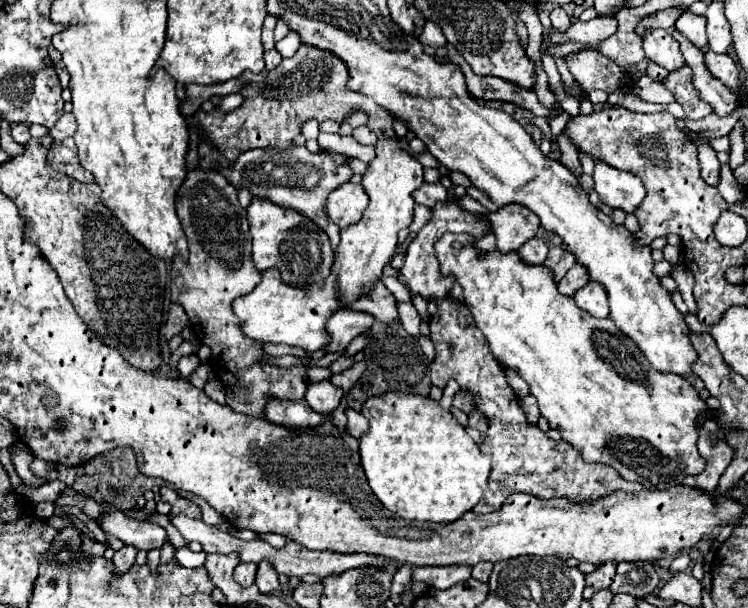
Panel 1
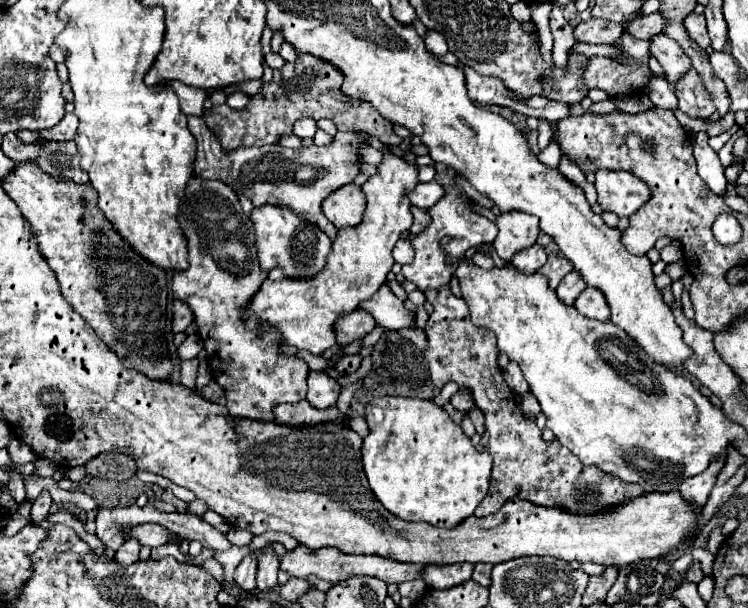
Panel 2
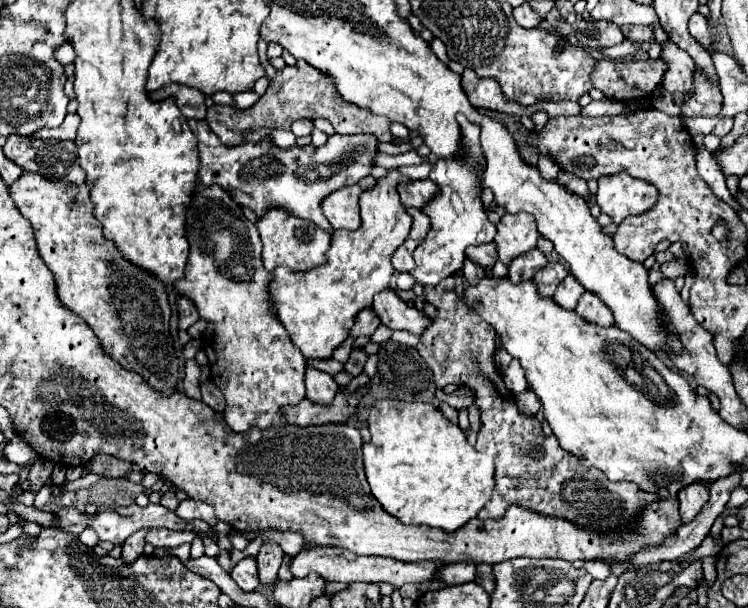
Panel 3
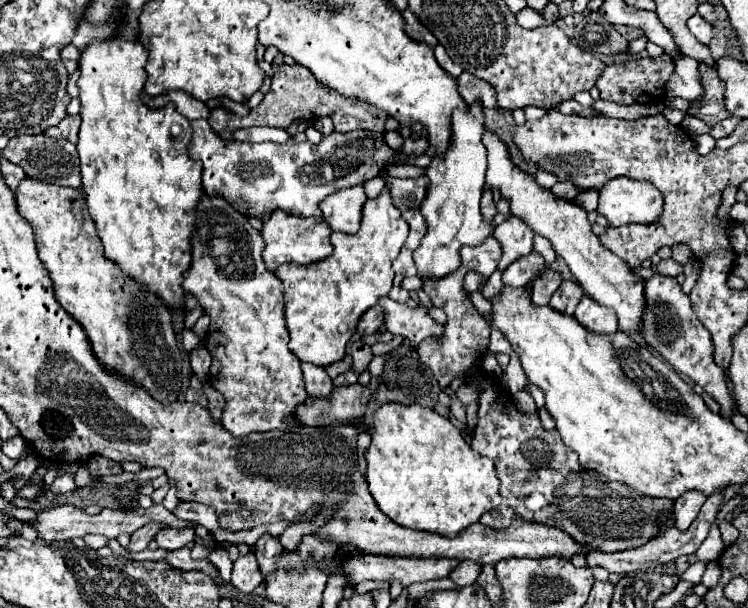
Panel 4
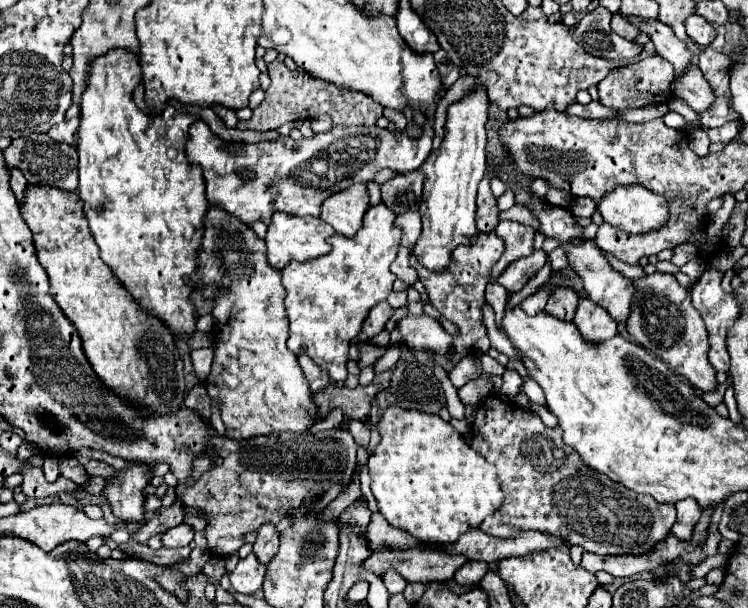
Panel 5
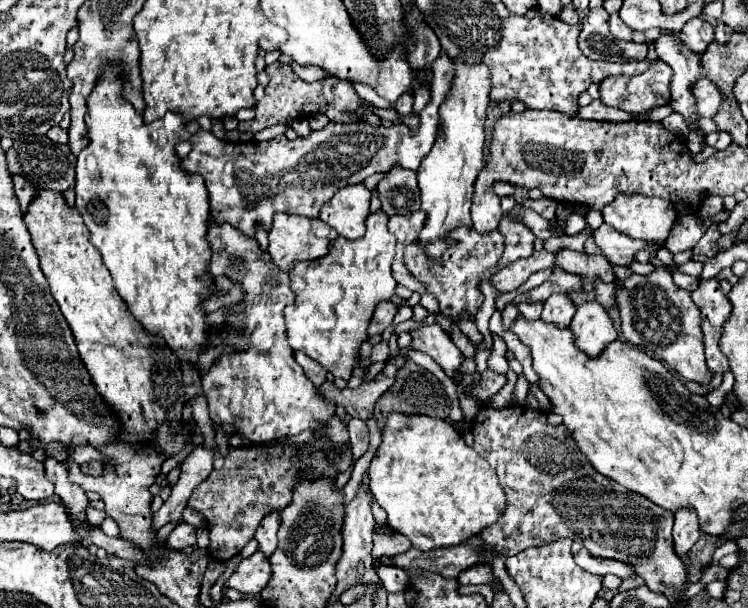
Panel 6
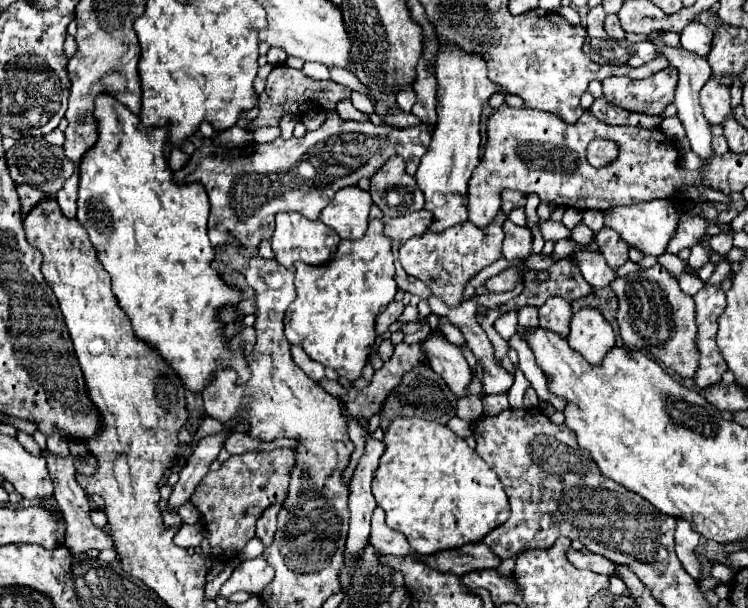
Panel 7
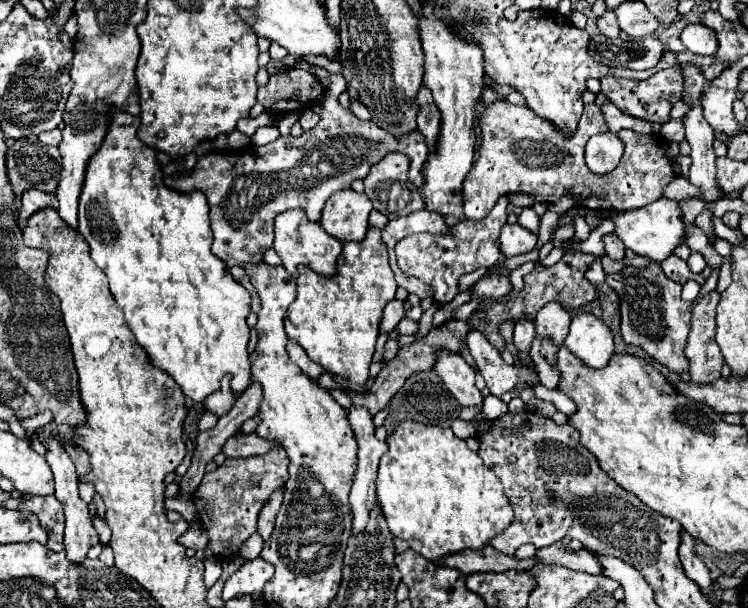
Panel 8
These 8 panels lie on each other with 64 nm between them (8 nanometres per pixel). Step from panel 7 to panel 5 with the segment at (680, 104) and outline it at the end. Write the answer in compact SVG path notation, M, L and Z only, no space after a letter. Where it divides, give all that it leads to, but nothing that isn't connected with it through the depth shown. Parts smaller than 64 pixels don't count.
M628 20L628 22L634 24L640 32L650 36L650 40L656 46L656 52L674 66L676 74L680 74L690 64L692 54L688 52L686 44L674 36L670 26L662 24L660 20L652 20L648 24L636 24L636 20Z

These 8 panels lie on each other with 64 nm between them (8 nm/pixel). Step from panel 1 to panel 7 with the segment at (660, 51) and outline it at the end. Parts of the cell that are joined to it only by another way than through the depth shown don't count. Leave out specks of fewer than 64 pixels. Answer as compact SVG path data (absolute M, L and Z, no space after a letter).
M710 78L708 84L700 90L700 104L704 110L704 116L712 124L722 124L722 120L730 112L730 90L724 88L716 78Z

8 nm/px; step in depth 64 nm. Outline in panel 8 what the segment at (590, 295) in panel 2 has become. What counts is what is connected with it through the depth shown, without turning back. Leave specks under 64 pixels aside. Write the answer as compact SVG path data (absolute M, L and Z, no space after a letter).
M580 312L572 324L564 346L582 358L584 364L604 368L614 352L614 340L610 328L594 314Z

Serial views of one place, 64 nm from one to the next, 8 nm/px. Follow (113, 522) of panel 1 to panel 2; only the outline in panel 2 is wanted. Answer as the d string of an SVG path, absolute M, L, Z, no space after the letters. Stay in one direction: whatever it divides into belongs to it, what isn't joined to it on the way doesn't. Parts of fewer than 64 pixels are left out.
M138 524L136 528L122 528L122 532L126 534L126 538L136 538L142 546L148 548L158 548L170 538L170 532L160 524Z

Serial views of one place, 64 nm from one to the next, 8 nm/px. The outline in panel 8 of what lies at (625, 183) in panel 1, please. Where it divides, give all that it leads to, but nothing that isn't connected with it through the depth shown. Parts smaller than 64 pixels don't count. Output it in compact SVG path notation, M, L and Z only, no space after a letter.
M660 198L644 208L618 210L618 212L612 210L608 214L608 220L614 222L616 226L614 232L624 242L626 248L634 250L640 256L648 256L650 260L656 260L656 262L662 262L664 258L668 258L684 234L684 220L682 220L680 206L676 200L668 200L668 198Z

